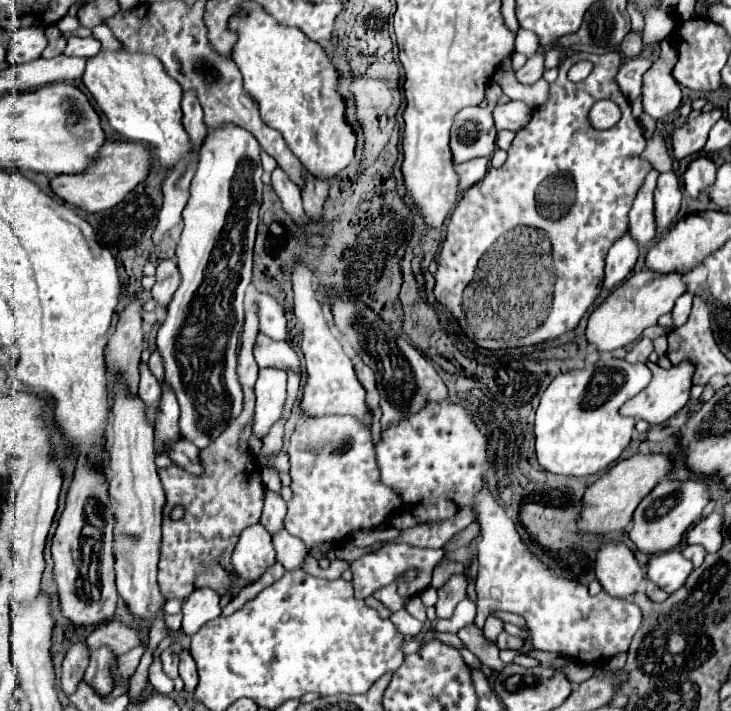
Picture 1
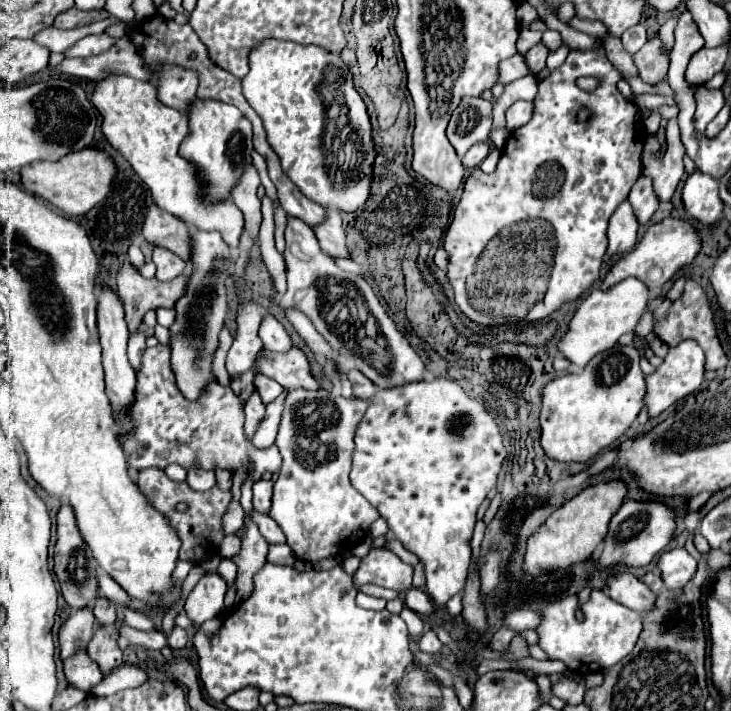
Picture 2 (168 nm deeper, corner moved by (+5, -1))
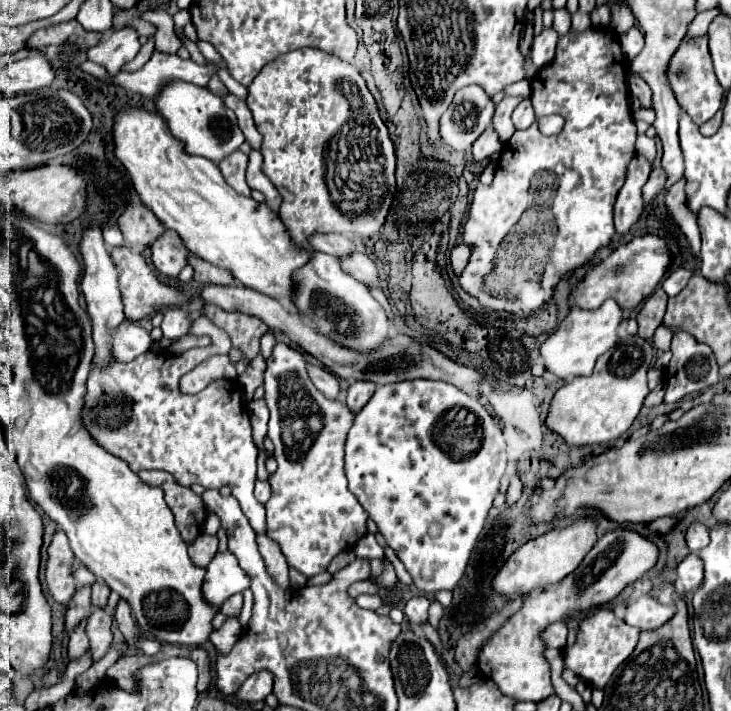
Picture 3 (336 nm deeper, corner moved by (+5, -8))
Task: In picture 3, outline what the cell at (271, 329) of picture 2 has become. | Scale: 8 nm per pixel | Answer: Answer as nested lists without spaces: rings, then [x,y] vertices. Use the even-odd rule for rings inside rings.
[[[277,342],[273,346],[271,358],[267,360],[263,386],[265,386],[265,402],[271,412],[269,438],[275,444],[273,456],[279,468],[269,478],[273,494],[265,504],[265,510],[267,510],[267,536],[281,546],[281,552],[291,568],[297,568],[301,574],[311,578],[319,572],[325,572],[337,554],[353,548],[367,534],[367,512],[363,510],[355,494],[349,492],[347,476],[343,472],[345,438],[355,420],[355,414],[345,406],[345,402],[325,398],[309,380],[305,364],[307,364],[305,356],[299,350],[287,346],[285,342]]]

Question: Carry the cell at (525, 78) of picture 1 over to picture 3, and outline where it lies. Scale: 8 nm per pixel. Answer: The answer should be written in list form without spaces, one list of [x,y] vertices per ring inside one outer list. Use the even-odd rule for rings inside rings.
[[[543,30],[543,32],[533,40],[531,58],[533,58],[533,64],[535,64],[537,68],[545,68],[545,66],[549,66],[549,64],[553,62],[557,42],[559,42],[559,36],[557,36],[553,30]]]

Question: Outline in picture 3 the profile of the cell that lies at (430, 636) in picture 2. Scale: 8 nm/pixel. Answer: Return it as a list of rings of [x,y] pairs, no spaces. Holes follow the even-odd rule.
[[[413,596],[407,604],[405,604],[405,616],[409,620],[409,624],[413,626],[421,626],[423,622],[429,620],[429,606],[431,606],[431,600],[425,598],[425,596]]]

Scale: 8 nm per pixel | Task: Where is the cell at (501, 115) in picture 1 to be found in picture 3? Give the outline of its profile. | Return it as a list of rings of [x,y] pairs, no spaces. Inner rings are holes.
[[[523,100],[513,112],[513,124],[515,124],[517,130],[525,130],[533,122],[535,122],[535,112],[533,112],[533,106],[531,106],[531,100]]]

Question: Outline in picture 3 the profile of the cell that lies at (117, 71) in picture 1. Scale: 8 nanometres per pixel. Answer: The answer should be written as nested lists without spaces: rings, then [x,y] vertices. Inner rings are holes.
[[[121,108],[115,112],[113,118],[113,142],[115,142],[115,156],[121,160],[121,164],[127,168],[131,182],[141,196],[143,204],[171,230],[175,230],[185,246],[191,250],[191,254],[217,264],[221,268],[227,268],[233,278],[247,286],[253,288],[261,294],[273,296],[277,300],[287,302],[291,298],[291,288],[293,280],[291,274],[293,270],[301,268],[311,252],[303,246],[293,246],[291,236],[281,224],[281,218],[277,218],[263,202],[255,202],[253,198],[245,198],[237,194],[225,180],[219,170],[219,166],[211,160],[205,158],[193,158],[183,154],[183,144],[173,138],[169,132],[167,122],[163,120],[161,114],[149,112],[145,108]]]

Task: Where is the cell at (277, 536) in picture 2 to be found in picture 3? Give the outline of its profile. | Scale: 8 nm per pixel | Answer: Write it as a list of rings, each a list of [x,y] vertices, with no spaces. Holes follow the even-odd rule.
[[[205,316],[197,318],[197,320],[193,322],[190,331],[194,331],[194,327],[196,327],[195,331],[209,333],[209,336],[211,336],[211,346],[207,346],[207,348],[191,348],[191,350],[187,350],[187,352],[181,354],[181,356],[167,354],[167,352],[153,352],[153,350],[149,350],[149,352],[141,354],[139,358],[135,358],[133,362],[127,362],[127,364],[113,362],[107,370],[97,370],[97,368],[93,368],[91,374],[89,374],[89,384],[87,384],[87,404],[89,404],[89,408],[85,408],[85,416],[83,416],[85,426],[89,428],[91,436],[93,436],[97,442],[103,444],[105,450],[109,450],[113,456],[125,460],[133,472],[141,472],[141,470],[165,470],[165,472],[173,474],[173,478],[175,478],[181,486],[201,484],[203,488],[221,488],[221,484],[227,484],[227,486],[231,488],[231,494],[239,500],[241,510],[243,510],[243,514],[247,516],[247,520],[249,520],[249,524],[253,526],[253,530],[255,530],[257,534],[265,534],[265,532],[267,532],[267,524],[265,524],[265,506],[259,504],[259,502],[255,500],[255,496],[253,496],[253,488],[255,488],[255,480],[257,480],[257,456],[259,456],[259,450],[255,448],[253,438],[251,438],[249,410],[247,410],[247,406],[245,406],[243,390],[241,390],[239,382],[237,382],[237,380],[213,380],[213,382],[211,382],[205,390],[201,390],[199,394],[191,394],[191,396],[189,396],[189,394],[181,394],[181,392],[179,392],[179,378],[181,378],[183,374],[187,374],[187,372],[191,372],[193,368],[197,368],[199,364],[207,362],[211,356],[221,356],[221,354],[227,354],[227,352],[231,350],[231,338],[229,338],[219,326],[215,326],[209,318],[205,318]]]

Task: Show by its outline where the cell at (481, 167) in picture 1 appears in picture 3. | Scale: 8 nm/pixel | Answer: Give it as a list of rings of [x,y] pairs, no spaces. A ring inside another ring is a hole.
[[[489,126],[489,128],[475,140],[475,144],[473,144],[473,148],[471,148],[471,154],[473,154],[473,160],[475,160],[475,162],[481,162],[481,160],[487,160],[487,158],[491,158],[493,154],[501,152],[501,148],[503,148],[503,144],[499,142],[497,134],[493,132],[493,128]]]

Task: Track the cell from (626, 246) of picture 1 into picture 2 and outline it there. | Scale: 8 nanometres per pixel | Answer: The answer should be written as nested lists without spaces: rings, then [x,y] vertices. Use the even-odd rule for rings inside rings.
[[[629,199],[621,201],[621,205],[615,209],[611,221],[609,221],[609,249],[607,253],[627,253],[629,249],[633,249],[635,241],[637,241],[637,227],[639,221],[633,213],[633,207],[629,205]]]

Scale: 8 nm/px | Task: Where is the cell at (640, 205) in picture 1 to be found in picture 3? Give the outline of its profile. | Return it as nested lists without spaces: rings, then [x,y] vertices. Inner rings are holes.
[[[653,168],[653,170],[651,170],[649,180],[647,180],[647,184],[643,186],[643,202],[645,202],[645,206],[653,204],[653,200],[663,192],[665,180],[667,180],[667,176],[665,176],[665,170],[663,170],[663,168]]]

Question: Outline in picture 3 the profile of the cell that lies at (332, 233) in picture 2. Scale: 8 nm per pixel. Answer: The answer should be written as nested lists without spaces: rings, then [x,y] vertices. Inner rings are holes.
[[[353,254],[341,258],[341,270],[351,274],[353,278],[357,278],[359,282],[365,282],[365,284],[375,284],[379,286],[379,280],[377,280],[377,268],[373,264],[371,258],[355,258]]]

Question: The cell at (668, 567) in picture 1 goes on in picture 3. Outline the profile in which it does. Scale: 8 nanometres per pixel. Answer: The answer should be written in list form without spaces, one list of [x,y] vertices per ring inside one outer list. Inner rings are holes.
[[[687,554],[679,566],[677,566],[677,578],[675,578],[675,590],[677,594],[693,592],[703,582],[703,560],[697,554]]]

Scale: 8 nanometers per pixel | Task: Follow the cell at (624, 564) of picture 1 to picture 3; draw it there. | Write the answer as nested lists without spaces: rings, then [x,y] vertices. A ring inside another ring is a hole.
[[[643,596],[631,604],[627,604],[625,622],[629,626],[637,626],[639,630],[653,630],[665,624],[673,616],[671,606],[661,606],[655,598]]]

